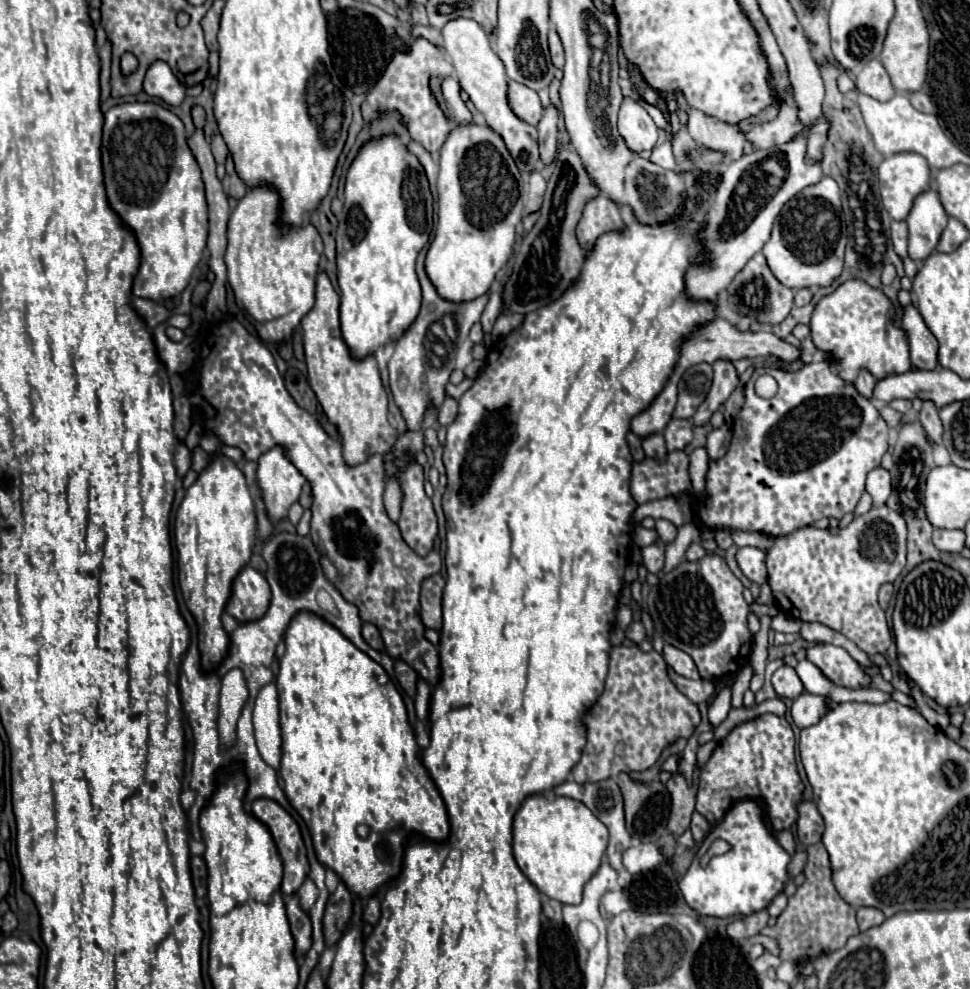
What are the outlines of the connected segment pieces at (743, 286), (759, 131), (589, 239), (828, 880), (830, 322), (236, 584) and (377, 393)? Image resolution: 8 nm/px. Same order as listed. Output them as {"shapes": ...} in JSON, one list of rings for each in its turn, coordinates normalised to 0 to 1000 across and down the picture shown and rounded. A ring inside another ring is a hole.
{"shapes":[[[[788,257],[775,259],[771,267],[757,279],[748,295],[751,295],[748,297],[751,309],[757,315],[763,315],[767,320],[779,320],[781,326],[794,326],[794,328],[806,326],[814,317],[814,311],[819,307],[819,295],[800,283],[800,279],[796,277],[796,273],[790,267]]],[[[813,85],[810,92],[810,105],[804,111],[804,117],[798,123],[777,127],[773,133],[769,133],[769,142],[775,144],[777,150],[794,150],[816,142],[825,131],[827,127],[823,123],[823,111],[819,107],[816,88]]],[[[621,196],[602,208],[600,220],[594,231],[594,239],[596,239],[596,245],[604,253],[608,253],[619,237],[627,233],[639,233],[639,231],[643,231],[643,222],[635,206]]],[[[847,851],[833,855],[833,874],[829,878],[829,884],[831,892],[816,908],[812,908],[812,918],[802,926],[800,936],[792,936],[786,940],[786,944],[802,950],[806,967],[800,969],[794,963],[788,963],[788,967],[775,973],[775,979],[779,983],[790,983],[794,977],[800,979],[808,969],[821,971],[821,967],[835,967],[837,961],[866,961],[876,946],[885,944],[882,920],[874,912],[870,912],[860,898],[856,868]]],[[[878,281],[841,305],[835,320],[835,340],[841,352],[858,362],[856,370],[862,372],[870,386],[878,388],[889,372],[903,384],[909,384],[918,378],[932,378],[940,372],[936,342],[922,326],[922,320],[924,311],[909,293],[895,289],[889,281]]],[[[252,572],[239,588],[239,601],[233,609],[233,619],[245,629],[268,625],[278,609],[278,593],[274,584],[258,572]]],[[[338,277],[326,279],[326,305],[311,322],[311,344],[315,354],[318,384],[328,400],[328,406],[342,429],[348,431],[355,447],[355,465],[373,469],[384,459],[398,459],[406,453],[410,437],[400,429],[400,402],[392,384],[386,358],[365,362],[351,336],[351,299],[342,291]]]]}

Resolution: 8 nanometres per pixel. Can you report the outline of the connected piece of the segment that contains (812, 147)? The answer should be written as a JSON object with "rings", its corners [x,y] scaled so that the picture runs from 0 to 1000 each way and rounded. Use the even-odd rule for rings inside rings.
{"rings":[[[845,119],[841,123],[841,127],[837,129],[837,135],[835,135],[835,142],[833,142],[833,162],[839,164],[839,162],[847,162],[847,150],[849,150],[849,144],[852,144],[852,133],[854,133],[856,125]]]}

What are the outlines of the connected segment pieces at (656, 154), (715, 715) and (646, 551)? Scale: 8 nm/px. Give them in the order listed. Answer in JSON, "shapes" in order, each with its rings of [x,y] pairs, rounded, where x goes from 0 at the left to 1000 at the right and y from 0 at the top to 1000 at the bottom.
{"shapes":[[[[688,142],[681,148],[674,150],[669,162],[684,170],[695,171],[697,162],[691,142]]],[[[746,696],[732,712],[732,718],[730,718],[732,734],[740,734],[748,726],[751,718],[753,718],[753,696]]],[[[678,550],[662,554],[662,570],[672,580],[680,578],[685,574],[685,556]]]]}

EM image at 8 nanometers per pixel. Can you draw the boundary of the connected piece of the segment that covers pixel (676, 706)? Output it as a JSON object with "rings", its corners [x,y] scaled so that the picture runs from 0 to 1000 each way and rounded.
{"rings":[[[635,653],[629,659],[625,696],[604,724],[606,750],[598,770],[590,777],[590,787],[596,793],[604,793],[633,787],[639,781],[664,781],[674,775],[689,752],[697,746],[713,744],[720,732],[720,714],[693,692],[678,659],[662,659],[658,653]]]}

